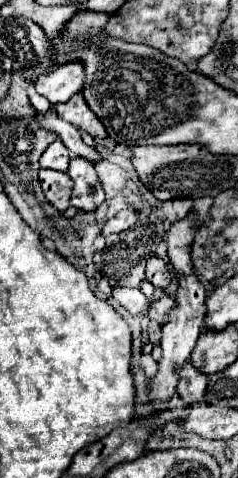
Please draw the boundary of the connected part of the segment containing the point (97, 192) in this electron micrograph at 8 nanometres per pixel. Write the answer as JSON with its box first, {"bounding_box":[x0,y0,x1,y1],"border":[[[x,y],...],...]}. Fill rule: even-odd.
{"bounding_box":[67,158,105,212],"border":[[[73,158],[67,174],[75,182],[71,206],[75,206],[81,212],[93,212],[97,206],[105,202],[105,192],[101,188],[93,162],[87,162],[83,158]]]}

